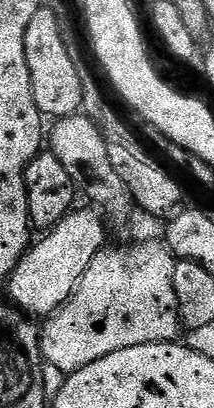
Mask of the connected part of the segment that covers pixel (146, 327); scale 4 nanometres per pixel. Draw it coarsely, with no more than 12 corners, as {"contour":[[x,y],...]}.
{"contour":[[165,240],[104,247],[45,318],[62,375],[183,332]]}

